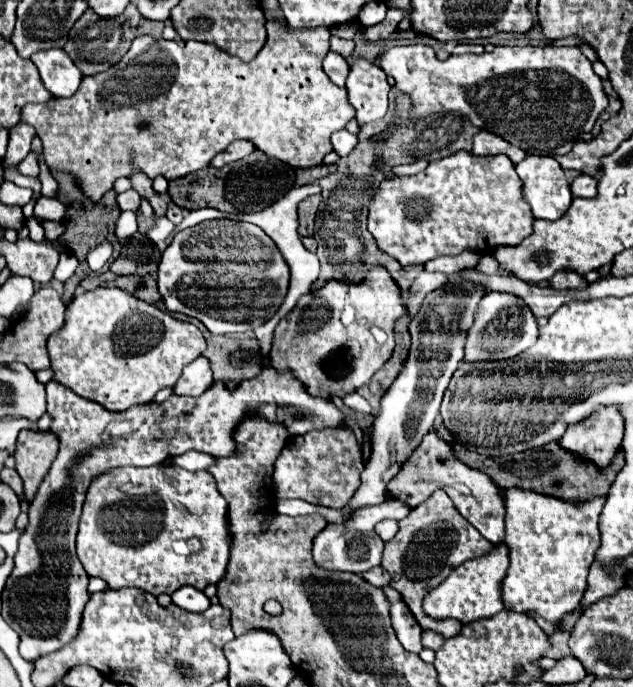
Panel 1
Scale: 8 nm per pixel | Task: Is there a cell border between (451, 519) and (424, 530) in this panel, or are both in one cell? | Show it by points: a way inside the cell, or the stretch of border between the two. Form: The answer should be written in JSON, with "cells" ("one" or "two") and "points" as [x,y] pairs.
{"cells":"one","points":[[450,520]]}

